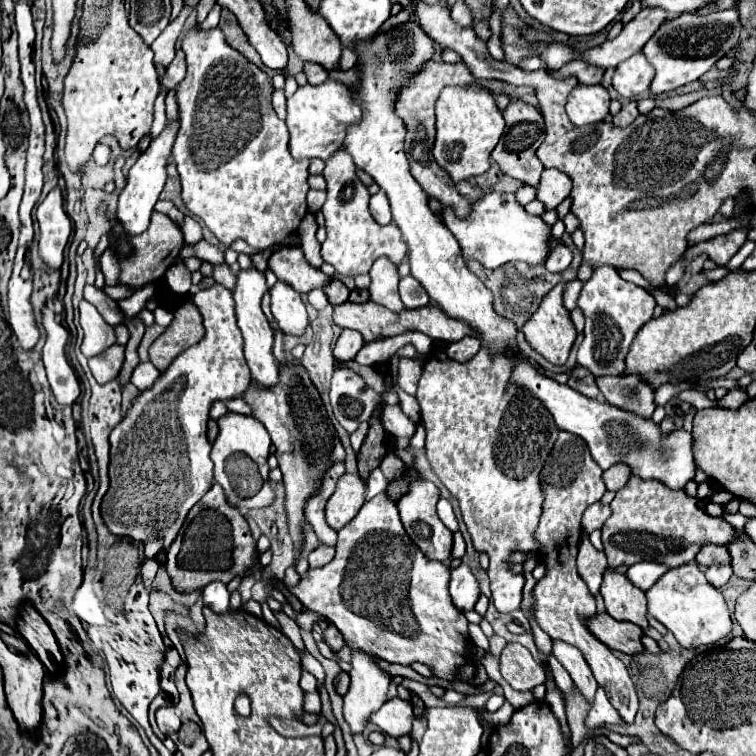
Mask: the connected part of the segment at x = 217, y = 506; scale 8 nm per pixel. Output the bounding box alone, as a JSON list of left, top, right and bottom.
[166,483,256,591]

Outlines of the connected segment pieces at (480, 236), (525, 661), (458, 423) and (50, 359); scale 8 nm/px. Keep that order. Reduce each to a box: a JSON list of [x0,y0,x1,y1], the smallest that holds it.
[[444,191,556,269],[500,643,546,691],[416,349,558,613],[42,303,82,405]]

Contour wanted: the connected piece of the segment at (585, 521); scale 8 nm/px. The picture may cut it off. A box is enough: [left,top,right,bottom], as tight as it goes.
[582,503,610,533]

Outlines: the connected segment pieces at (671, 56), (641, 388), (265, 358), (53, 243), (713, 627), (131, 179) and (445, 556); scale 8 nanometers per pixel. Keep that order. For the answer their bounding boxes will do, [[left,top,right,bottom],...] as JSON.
[[642,9,742,95],[596,375,656,419],[234,267,278,387],[36,189,72,269],[646,563,732,649],[116,119,180,235],[398,479,452,563]]

